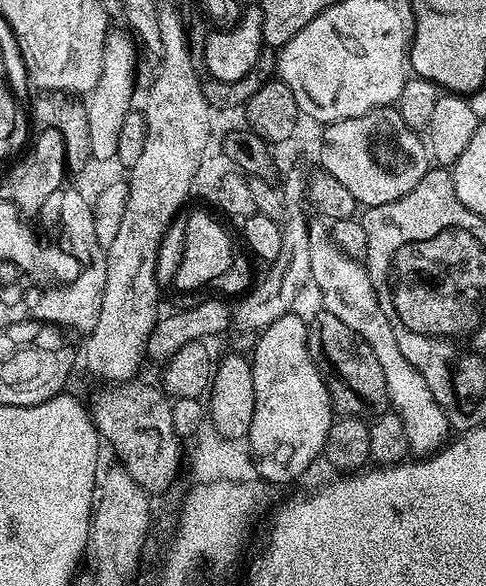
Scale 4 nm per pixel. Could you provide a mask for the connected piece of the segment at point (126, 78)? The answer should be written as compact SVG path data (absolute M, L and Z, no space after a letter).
M117 32L107 34L104 44L104 60L100 68L100 80L96 82L96 88L88 95L88 102L91 102L89 105L92 107L92 159L95 163L106 162L109 158L110 160L117 159L120 130L124 125L125 117L132 110L130 101L134 98L134 46L136 47L136 42L129 33L126 34L117 34Z

